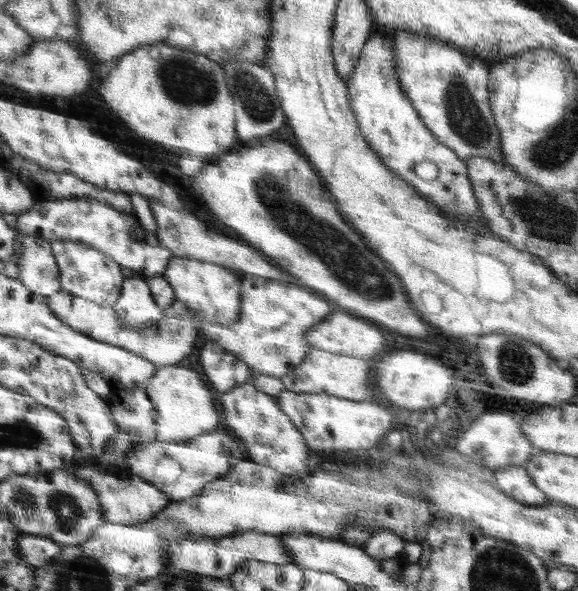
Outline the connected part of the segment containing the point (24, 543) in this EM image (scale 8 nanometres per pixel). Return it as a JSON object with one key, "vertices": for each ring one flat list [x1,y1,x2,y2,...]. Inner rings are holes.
{"vertices":[[24,533,18,538,18,555,20,559,34,565,35,567,50,564,58,554,62,546,48,537]]}

